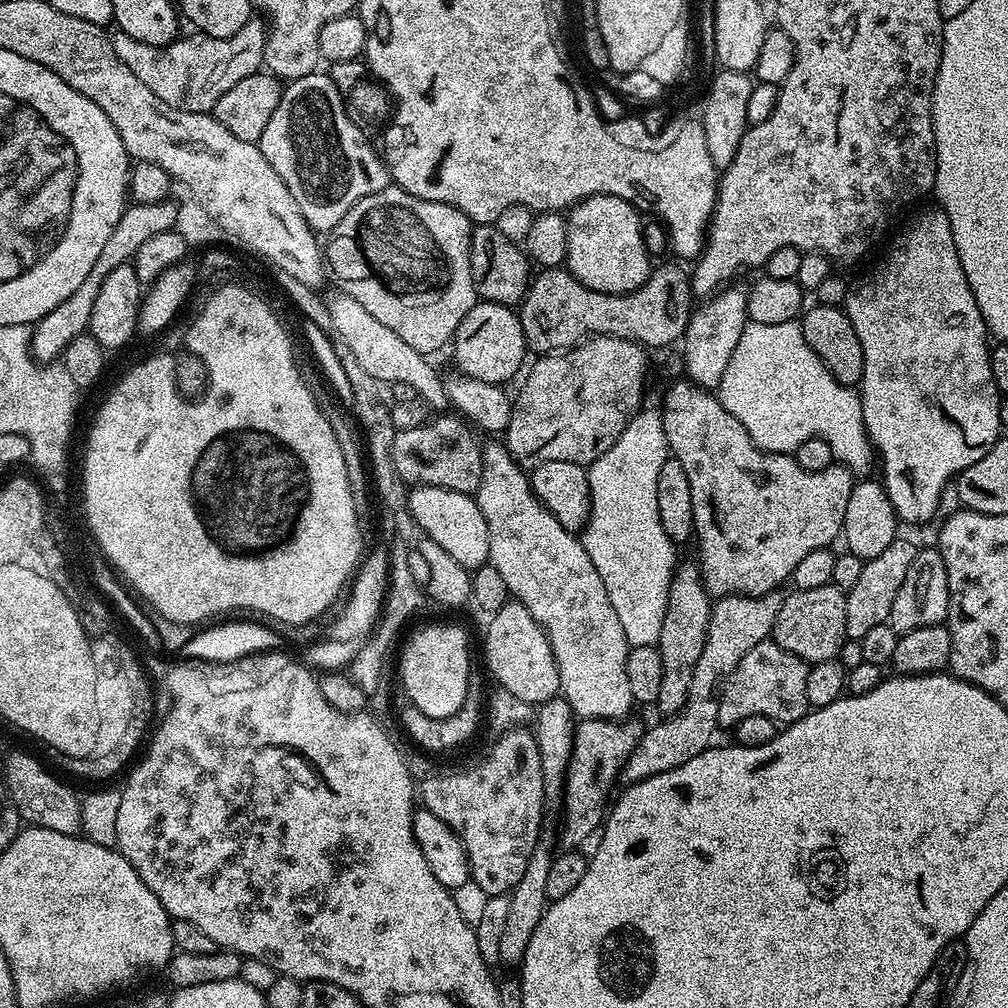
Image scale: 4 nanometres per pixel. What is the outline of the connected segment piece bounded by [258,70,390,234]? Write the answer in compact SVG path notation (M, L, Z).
M320 70L311 72L285 87L278 110L274 110L270 122L266 122L266 130L262 130L262 138L258 143L266 162L274 166L274 174L278 174L278 178L286 182L290 194L294 194L294 202L298 202L302 218L306 218L313 232L328 234L359 200L389 187L390 177L381 153L372 149L368 141L371 139L348 116L348 108L338 86L334 86L331 75L324 73L323 76L322 73Z

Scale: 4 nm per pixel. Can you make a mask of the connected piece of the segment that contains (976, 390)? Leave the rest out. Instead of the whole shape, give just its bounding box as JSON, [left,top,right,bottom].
[842,206,1002,524]

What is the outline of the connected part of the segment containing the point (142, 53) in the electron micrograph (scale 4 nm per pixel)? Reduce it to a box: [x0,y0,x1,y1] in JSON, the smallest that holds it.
[112,19,268,113]

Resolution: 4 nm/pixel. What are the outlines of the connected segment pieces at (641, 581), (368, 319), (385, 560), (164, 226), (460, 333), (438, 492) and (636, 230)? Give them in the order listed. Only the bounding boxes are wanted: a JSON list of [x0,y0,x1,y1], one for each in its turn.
[[582,408,678,648],[328,294,449,410],[302,545,391,672],[32,199,180,361],[454,302,525,386],[408,484,490,570],[566,194,650,296]]

